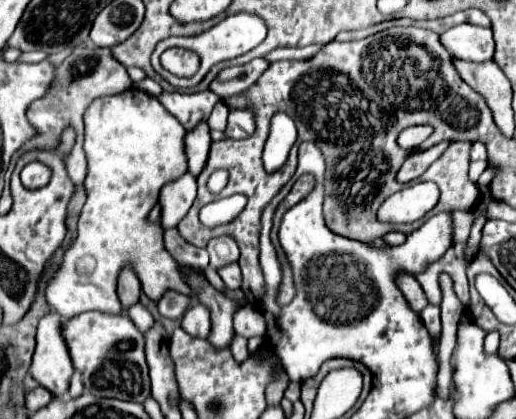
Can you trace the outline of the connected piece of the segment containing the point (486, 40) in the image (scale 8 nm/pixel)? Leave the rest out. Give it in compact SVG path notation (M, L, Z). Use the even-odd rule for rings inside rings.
M460 24L444 32L440 40L454 58L470 62L484 62L494 58L494 40L490 28Z

